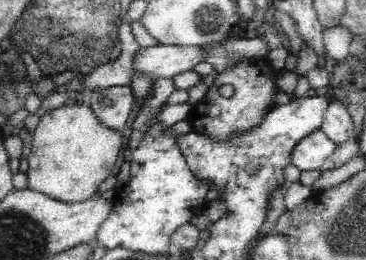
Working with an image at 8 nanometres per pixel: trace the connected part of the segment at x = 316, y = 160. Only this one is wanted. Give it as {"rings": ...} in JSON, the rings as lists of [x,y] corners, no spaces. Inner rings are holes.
{"rings":[[[321,130],[316,131],[296,144],[292,150],[291,163],[301,172],[320,169],[336,148],[336,144],[332,143]]]}

